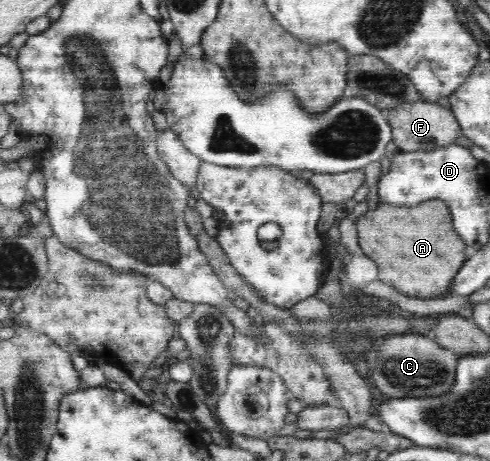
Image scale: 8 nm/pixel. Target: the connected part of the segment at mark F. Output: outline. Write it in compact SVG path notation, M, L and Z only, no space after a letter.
M425 100L411 103L401 102L395 108L383 109L383 112L388 118L389 125L392 126L393 141L399 151L409 153L435 151L441 147L456 144L458 136L463 134L451 109L440 106L437 102Z

